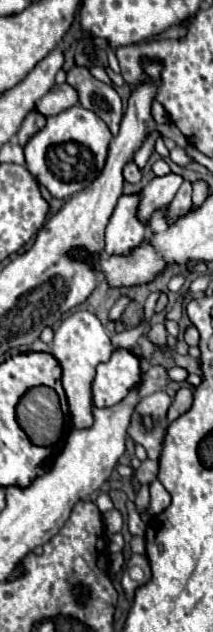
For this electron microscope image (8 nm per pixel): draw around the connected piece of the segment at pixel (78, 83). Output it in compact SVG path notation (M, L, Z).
M73 67L67 73L67 83L77 91L79 95L79 105L93 111L99 115L109 131L113 135L119 133L119 123L123 117L123 107L121 107L121 97L117 91L101 81L97 81L89 69L85 67Z

